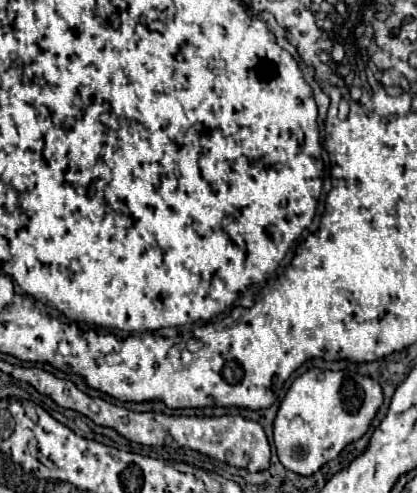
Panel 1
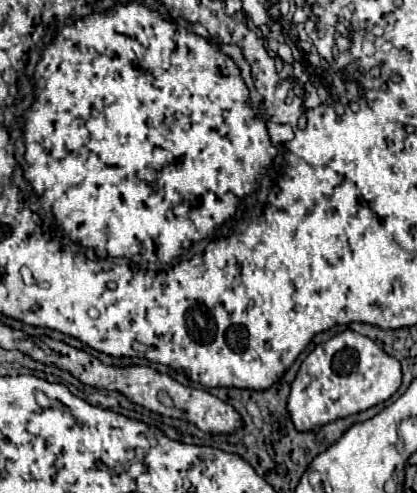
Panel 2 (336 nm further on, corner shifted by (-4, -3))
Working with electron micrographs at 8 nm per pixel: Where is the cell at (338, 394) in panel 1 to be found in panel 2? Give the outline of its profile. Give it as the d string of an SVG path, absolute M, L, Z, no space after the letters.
M345 330L315 346L315 350L303 360L297 378L291 384L289 412L297 430L315 430L327 422L385 402L397 392L399 386L399 360L389 356L371 338Z

